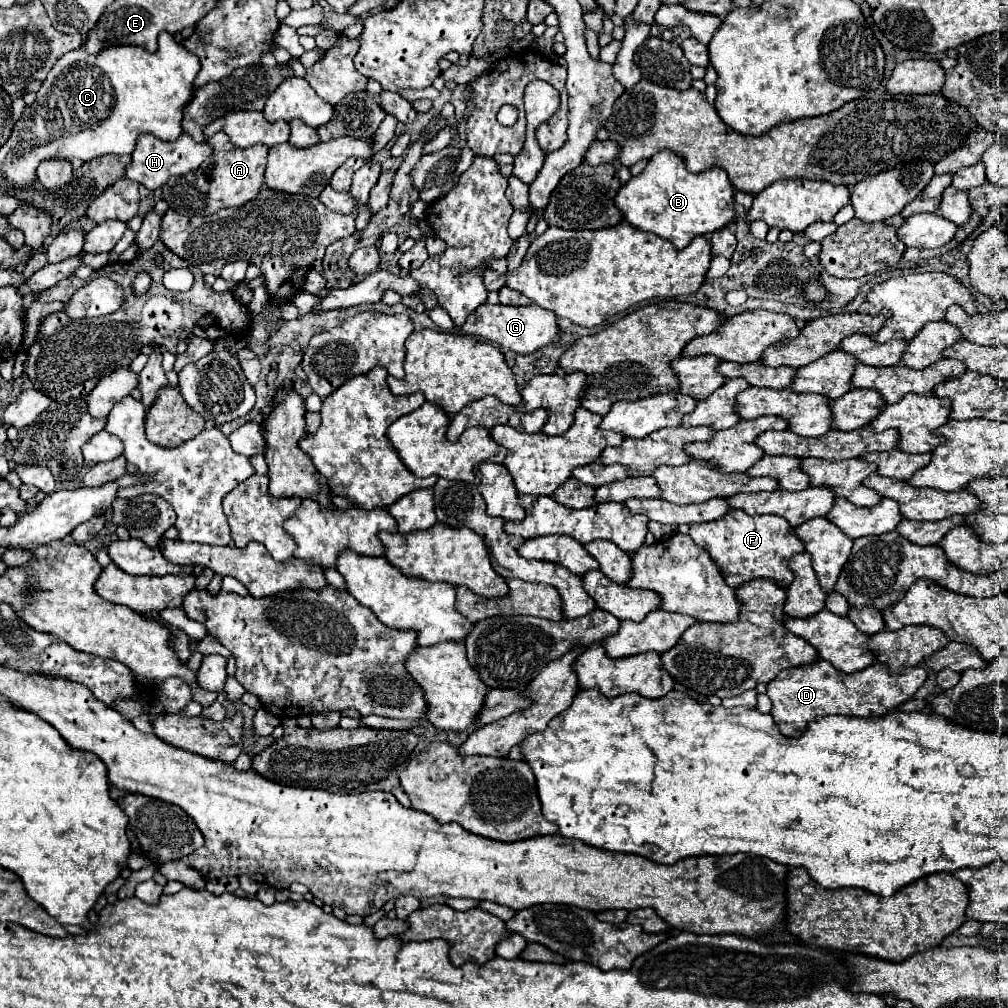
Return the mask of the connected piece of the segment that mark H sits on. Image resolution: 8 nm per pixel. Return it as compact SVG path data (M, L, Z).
M141 134L137 138L135 152L131 156L133 156L133 160L125 168L125 178L145 186L147 190L157 190L171 176L183 176L183 174L195 172L203 164L203 160L207 160L211 156L211 148L209 148L209 144L193 142L189 134L181 134L181 138L177 138L175 142L163 142L163 140L157 140L155 136L151 136L151 134Z

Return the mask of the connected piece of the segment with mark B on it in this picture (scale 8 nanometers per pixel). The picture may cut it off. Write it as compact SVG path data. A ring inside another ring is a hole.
M667 150L655 154L645 170L639 176L633 176L619 190L615 204L631 226L671 240L677 250L689 246L695 236L713 234L735 220L733 186L727 172L721 168L711 168L701 174L691 174L683 160L675 152Z

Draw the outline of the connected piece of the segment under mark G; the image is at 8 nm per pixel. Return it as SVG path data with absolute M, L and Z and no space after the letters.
M483 304L477 308L467 322L461 328L465 334L477 336L477 338L487 338L487 342L499 344L507 350L513 350L517 354L531 354L543 346L547 346L555 336L557 336L557 318L553 312L547 312L545 308L539 308L537 304L529 306L491 306Z

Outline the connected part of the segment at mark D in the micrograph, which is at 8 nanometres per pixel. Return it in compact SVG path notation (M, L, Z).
M817 660L807 666L783 670L775 680L767 684L767 696L773 702L771 716L779 726L781 734L787 738L799 738L807 730L807 724L817 720L819 716L839 714L857 718L881 718L903 702L907 702L909 698L913 698L925 680L927 670L923 666L913 666L905 674L893 676L883 664L873 662L871 666L855 674L841 674L833 668L831 662Z

